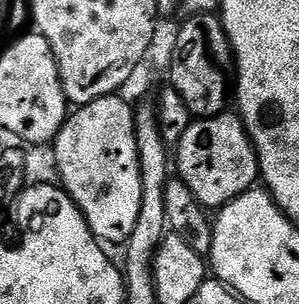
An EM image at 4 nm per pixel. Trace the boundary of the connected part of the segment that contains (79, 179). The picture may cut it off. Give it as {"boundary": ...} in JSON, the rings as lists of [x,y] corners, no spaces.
{"boundary":[[[113,94],[79,105],[65,120],[54,141],[59,183],[80,208],[97,240],[119,246],[127,245],[138,222],[138,210],[142,210],[136,114],[133,105],[128,105],[122,97]]]}

